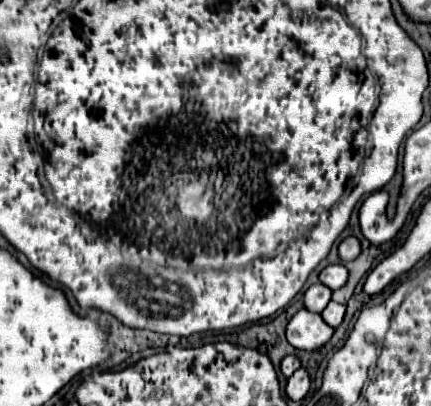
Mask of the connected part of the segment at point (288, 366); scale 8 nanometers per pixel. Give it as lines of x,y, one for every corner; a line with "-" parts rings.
287,355
281,363
281,371
283,371
285,377
291,377
293,371
297,371
299,367
301,367
301,359
297,355

